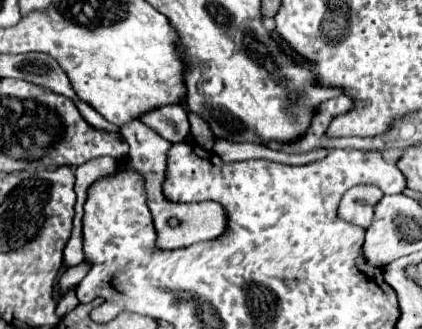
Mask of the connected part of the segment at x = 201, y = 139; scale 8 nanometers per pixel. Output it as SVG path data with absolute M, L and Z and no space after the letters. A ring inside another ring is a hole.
M189 113L189 121L191 121L193 141L195 141L197 145L201 145L203 149L211 149L211 147L213 147L213 141L215 141L215 135L213 135L213 131L209 129L207 121L201 119L201 117L195 115L195 113Z

